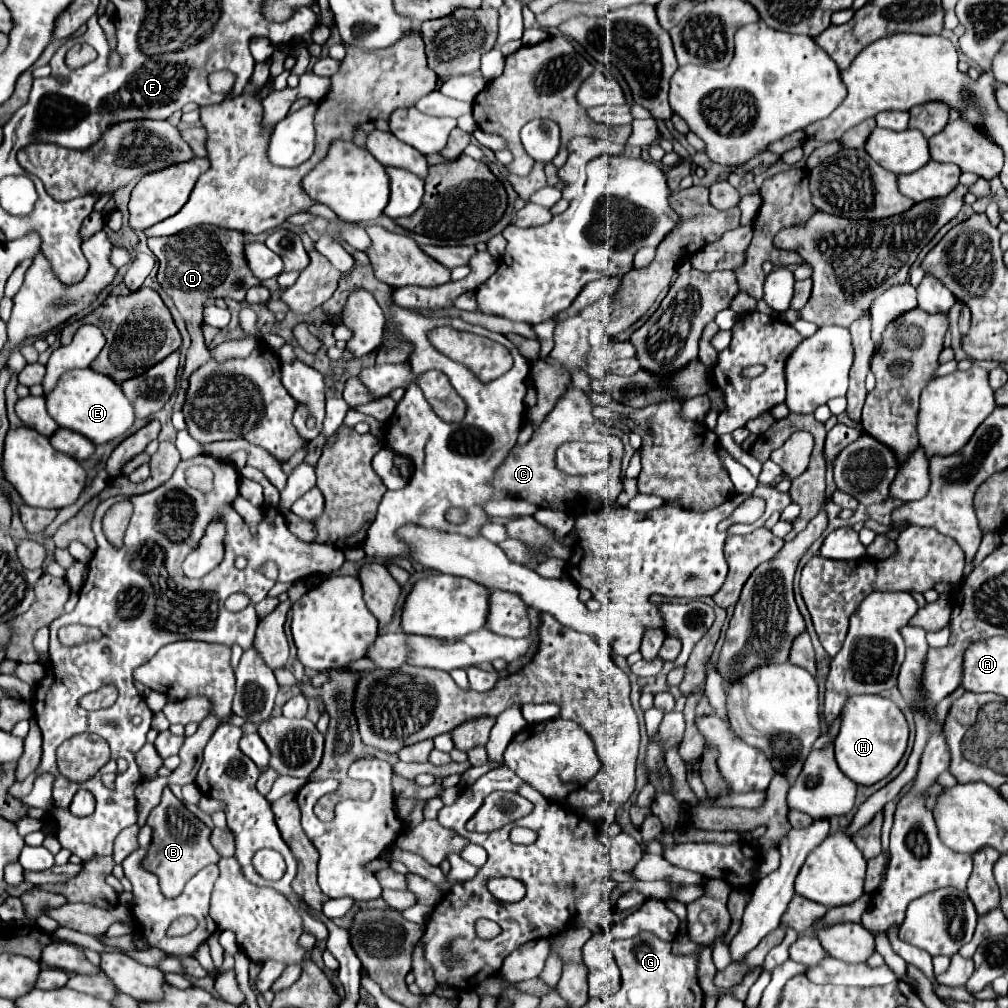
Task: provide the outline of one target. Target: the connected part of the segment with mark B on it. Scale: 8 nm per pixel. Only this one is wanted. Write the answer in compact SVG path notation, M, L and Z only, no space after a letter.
M165 787L161 795L161 803L149 813L147 825L153 829L153 839L147 849L147 855L143 859L143 867L159 877L159 885L165 897L177 897L185 883L203 867L217 863L221 855L213 849L209 837L211 827L207 827L203 821L199 821L185 805L179 801L169 787Z

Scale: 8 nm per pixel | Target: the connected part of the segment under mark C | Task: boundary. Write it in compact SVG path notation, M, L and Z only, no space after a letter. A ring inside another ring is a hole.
M573 387L565 393L565 397L557 403L557 407L543 419L539 429L525 445L515 445L513 451L505 457L505 463L497 467L497 475L493 475L493 487L503 491L505 497L525 495L527 503L533 503L541 509L555 509L563 511L569 517L583 515L585 511L609 511L615 507L619 493L623 491L621 479L621 459L623 459L623 443L615 435L605 435L599 429L599 419L591 415L593 403L589 397ZM569 441L607 441L611 447L613 463L603 473L591 475L567 475L557 469L555 465L555 451Z

